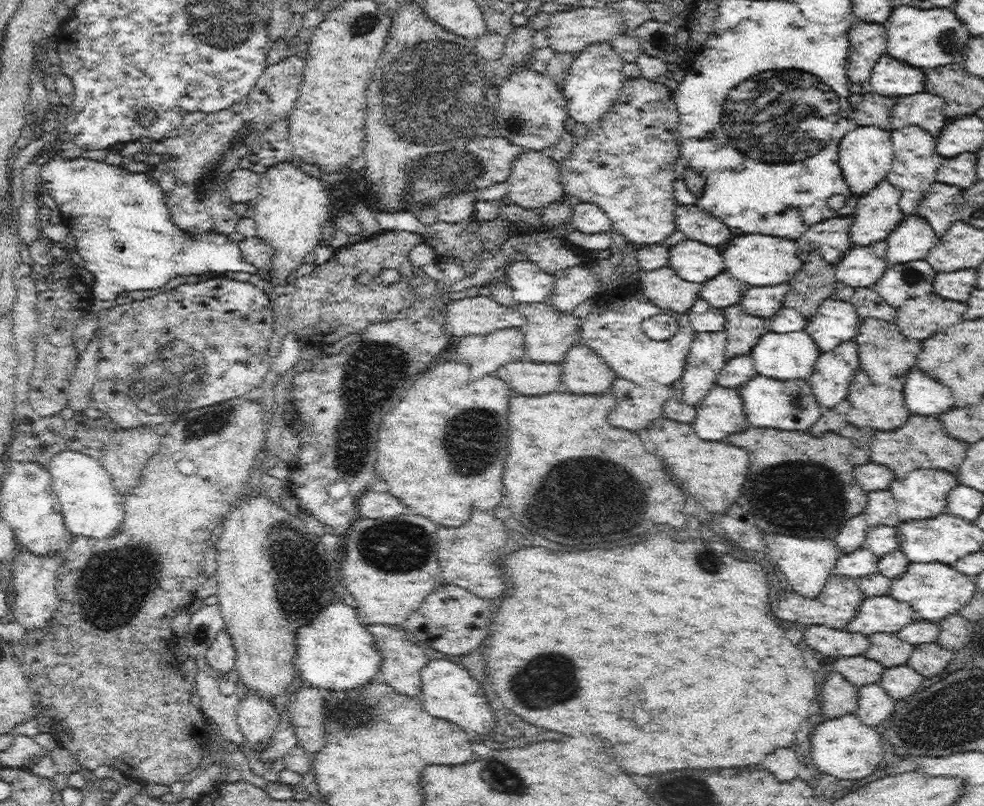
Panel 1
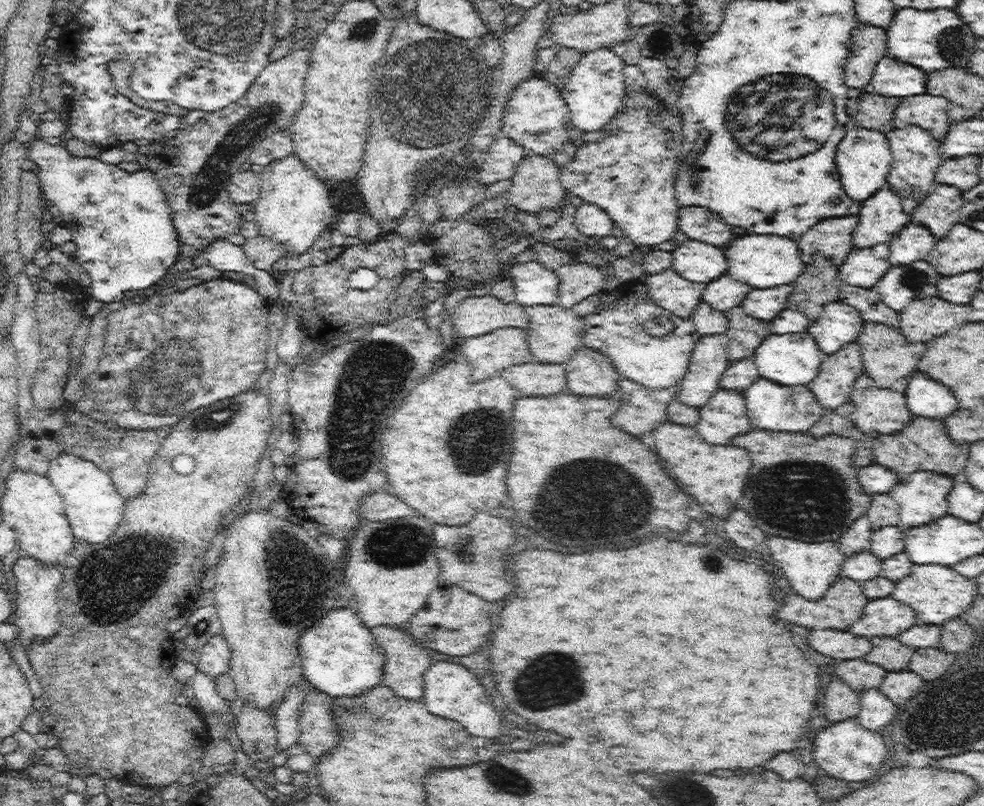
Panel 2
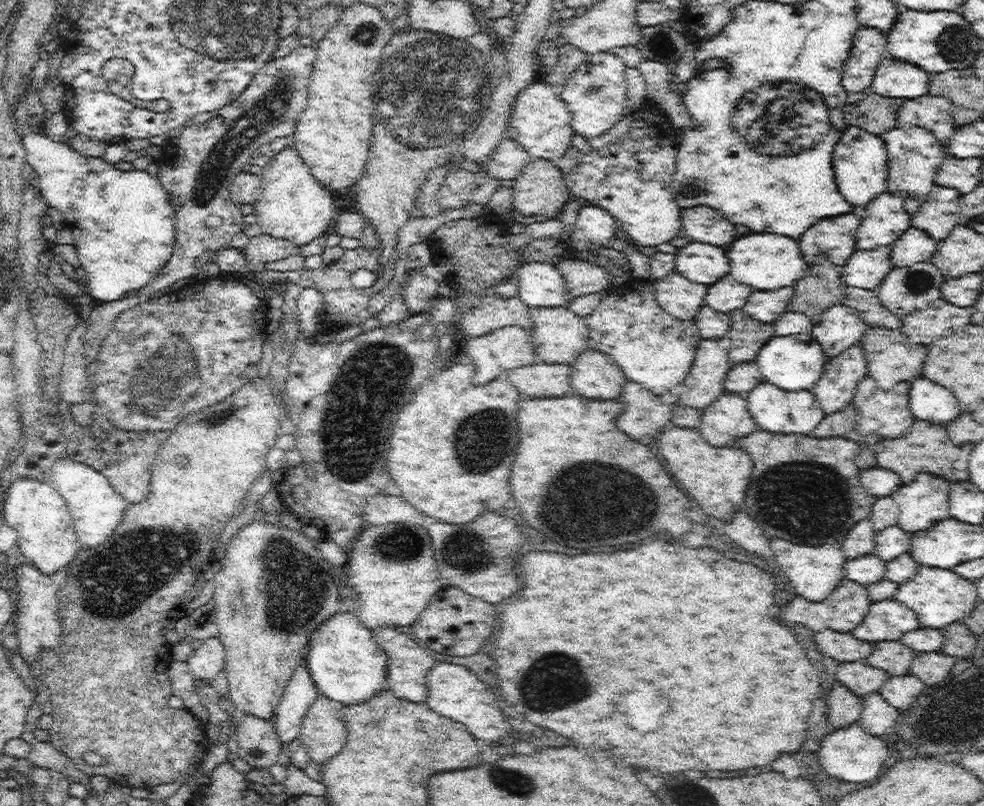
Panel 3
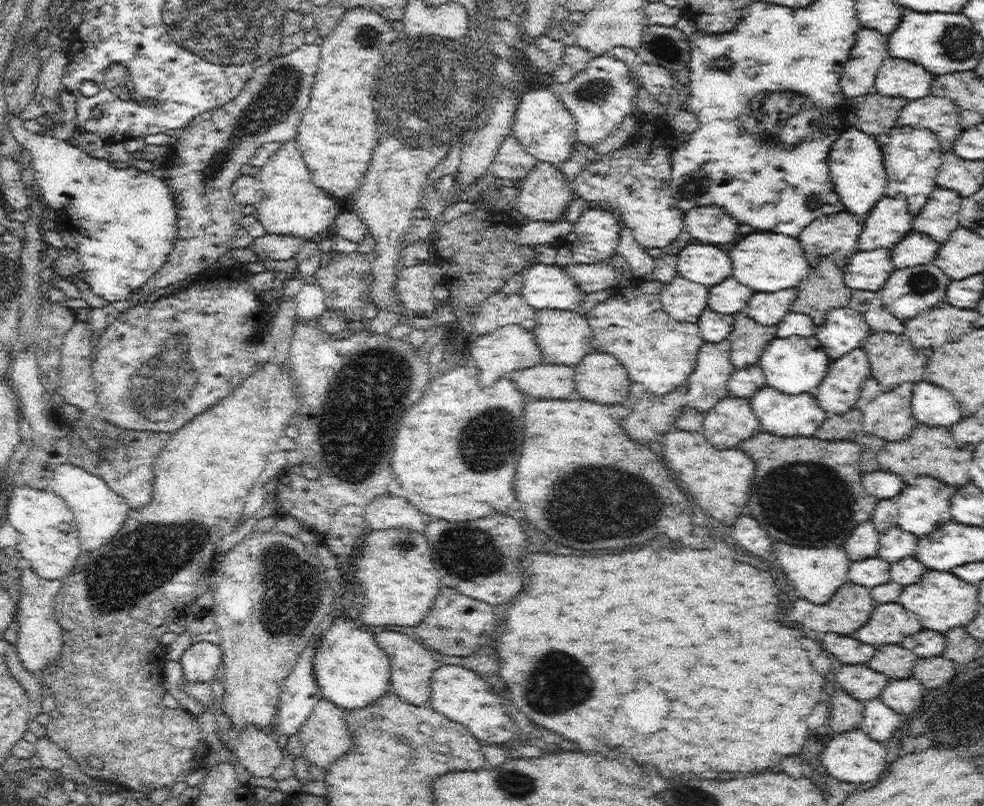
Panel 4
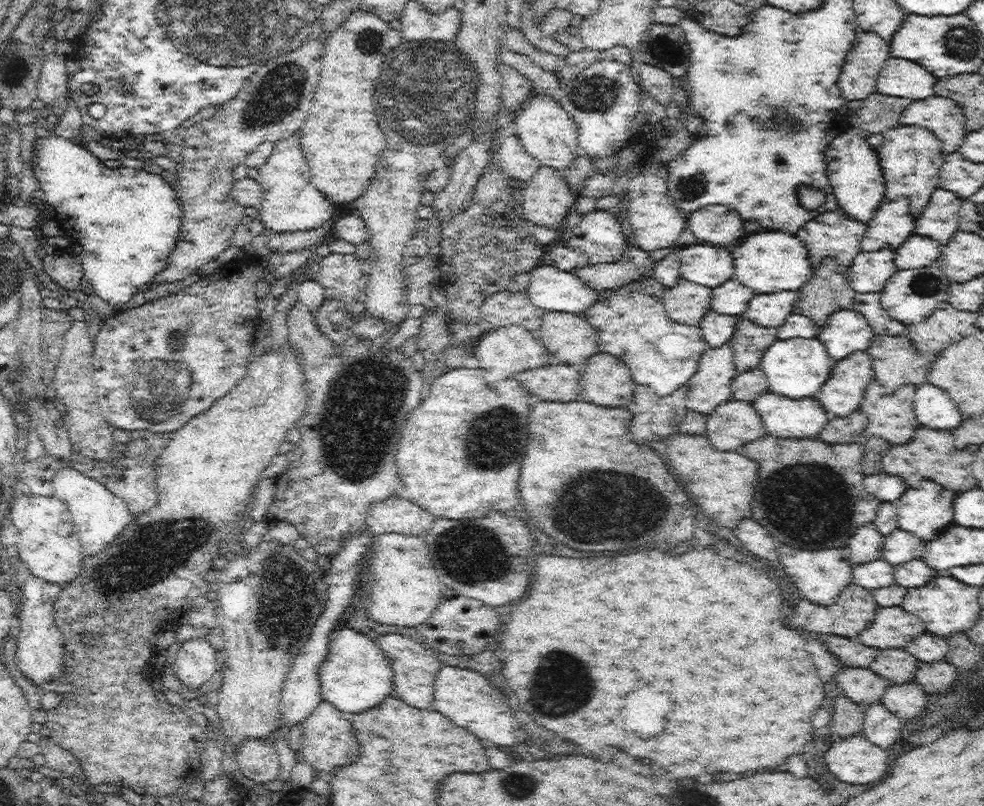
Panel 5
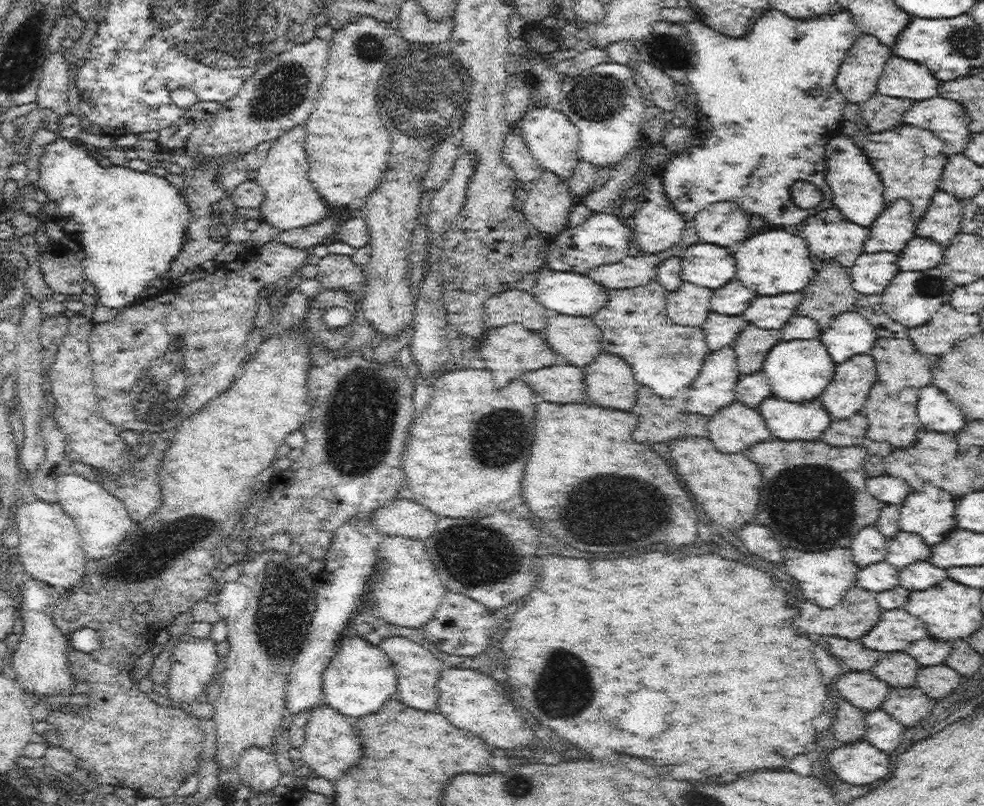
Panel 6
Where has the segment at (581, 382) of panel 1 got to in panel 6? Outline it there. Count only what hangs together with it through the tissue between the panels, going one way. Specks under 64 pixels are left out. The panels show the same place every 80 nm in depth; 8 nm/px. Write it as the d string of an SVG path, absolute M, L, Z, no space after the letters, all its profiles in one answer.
M600 353L584 368L588 402L596 406L630 410L636 404L638 384L632 367L612 353Z

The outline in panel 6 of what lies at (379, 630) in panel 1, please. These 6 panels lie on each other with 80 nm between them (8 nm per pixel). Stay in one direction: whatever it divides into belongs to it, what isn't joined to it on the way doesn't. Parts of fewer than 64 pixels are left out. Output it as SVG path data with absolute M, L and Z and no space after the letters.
M392 636L392 638L382 640L380 648L388 654L396 671L398 684L395 697L400 702L404 702L404 706L412 706L418 710L432 710L436 706L436 700L438 700L436 682L446 667L444 664L440 664L442 661L438 660L430 650L424 650L420 644L406 640L402 636Z

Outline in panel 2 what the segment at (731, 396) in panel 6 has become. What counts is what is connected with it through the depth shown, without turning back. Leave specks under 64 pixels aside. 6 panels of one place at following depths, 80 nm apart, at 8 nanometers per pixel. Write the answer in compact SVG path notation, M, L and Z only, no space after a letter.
M727 333L701 335L694 345L688 372L677 393L684 404L704 406L721 387L720 379L730 365L727 357L730 341Z

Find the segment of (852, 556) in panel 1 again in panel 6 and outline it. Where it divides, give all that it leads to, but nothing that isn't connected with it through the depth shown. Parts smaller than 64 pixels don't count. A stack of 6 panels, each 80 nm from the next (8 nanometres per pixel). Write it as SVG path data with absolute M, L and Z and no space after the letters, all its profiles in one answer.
M886 560L859 567L856 586L879 593L900 584L900 569Z

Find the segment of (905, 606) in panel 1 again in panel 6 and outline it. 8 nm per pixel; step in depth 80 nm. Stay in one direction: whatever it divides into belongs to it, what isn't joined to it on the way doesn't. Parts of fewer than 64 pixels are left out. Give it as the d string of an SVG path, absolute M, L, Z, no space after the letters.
M900 607L881 611L880 624L861 641L866 648L880 653L900 653L905 652L908 645L928 636L924 621Z

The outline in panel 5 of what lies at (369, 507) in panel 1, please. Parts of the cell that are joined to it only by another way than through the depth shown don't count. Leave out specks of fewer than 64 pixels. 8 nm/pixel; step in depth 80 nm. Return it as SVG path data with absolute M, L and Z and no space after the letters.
M390 496L373 506L367 516L367 526L374 535L396 532L424 536L434 524L434 516L402 497Z

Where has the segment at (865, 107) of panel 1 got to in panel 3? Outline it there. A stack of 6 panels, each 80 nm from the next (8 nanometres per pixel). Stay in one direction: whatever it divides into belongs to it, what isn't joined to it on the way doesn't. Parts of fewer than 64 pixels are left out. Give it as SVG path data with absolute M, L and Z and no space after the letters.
M870 93L859 100L859 127L866 132L880 135L886 130L897 126L897 114L905 98L890 98L881 94Z

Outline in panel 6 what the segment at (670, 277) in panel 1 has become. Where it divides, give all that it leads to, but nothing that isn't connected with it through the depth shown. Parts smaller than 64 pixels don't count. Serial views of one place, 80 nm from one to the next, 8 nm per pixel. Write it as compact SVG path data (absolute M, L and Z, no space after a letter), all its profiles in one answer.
M684 281L676 290L667 293L667 315L680 326L701 327L711 313L711 300L714 289L701 287Z

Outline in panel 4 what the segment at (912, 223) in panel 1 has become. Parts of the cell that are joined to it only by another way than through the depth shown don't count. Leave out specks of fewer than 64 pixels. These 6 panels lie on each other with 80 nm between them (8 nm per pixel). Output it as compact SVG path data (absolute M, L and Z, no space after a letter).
M910 230L908 236L904 238L904 242L900 241L892 248L893 266L896 269L903 269L932 263L940 245L928 234L920 234L916 230Z

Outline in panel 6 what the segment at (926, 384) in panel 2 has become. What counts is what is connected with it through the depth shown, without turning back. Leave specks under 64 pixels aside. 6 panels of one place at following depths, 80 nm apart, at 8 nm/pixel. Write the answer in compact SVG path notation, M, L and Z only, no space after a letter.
M926 386L920 390L918 418L926 430L936 430L936 432L962 430L966 424L966 418L962 416L958 406L954 406L946 398L944 390L936 386Z

